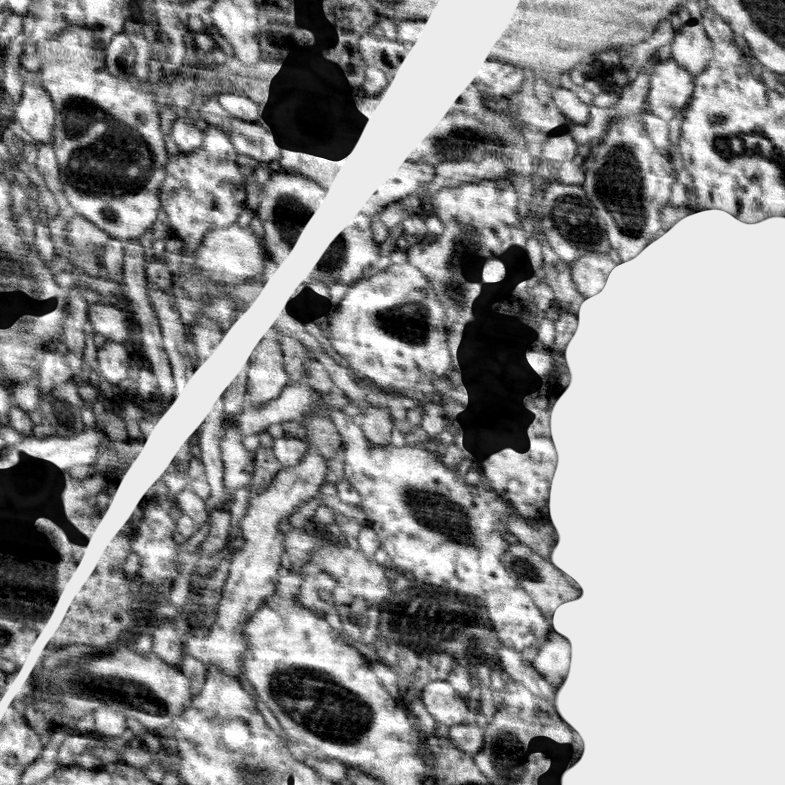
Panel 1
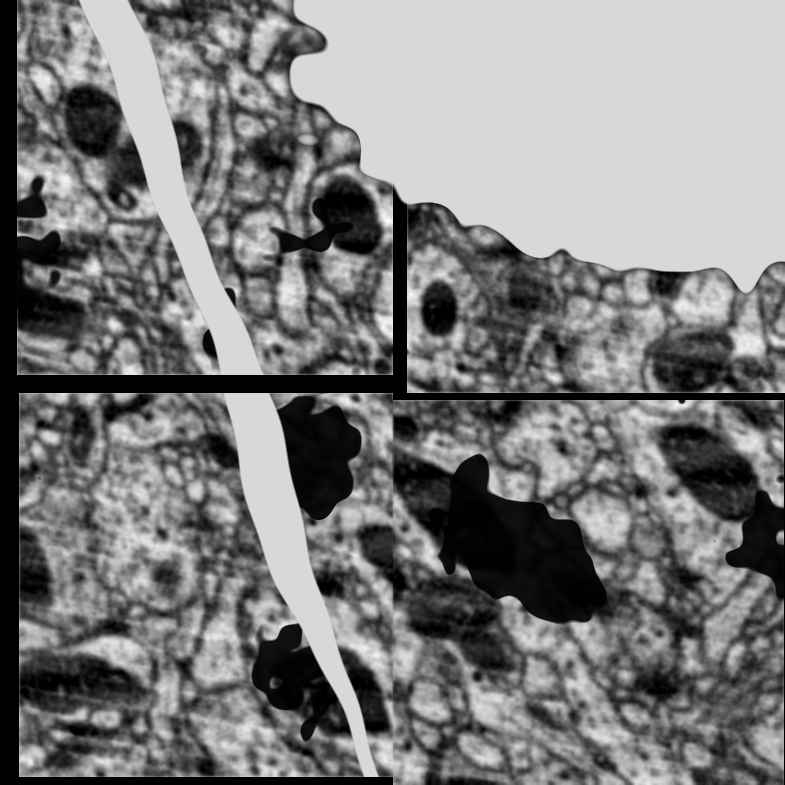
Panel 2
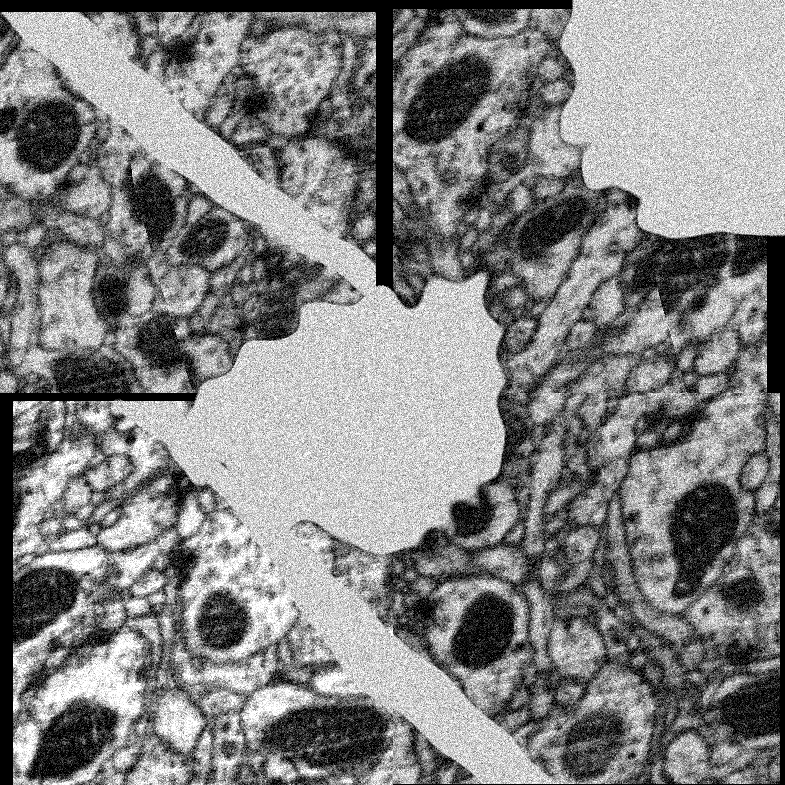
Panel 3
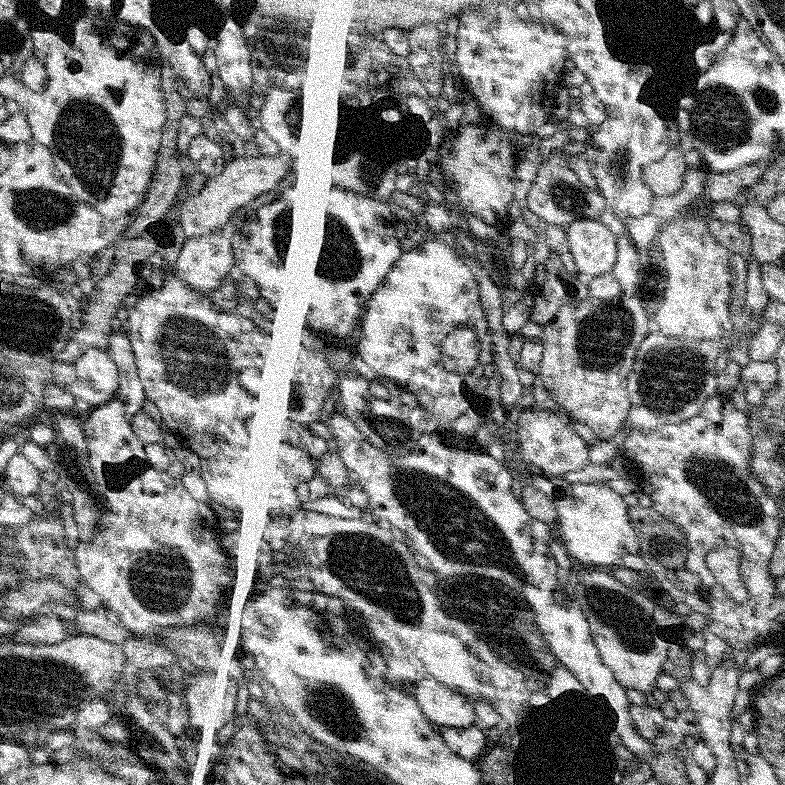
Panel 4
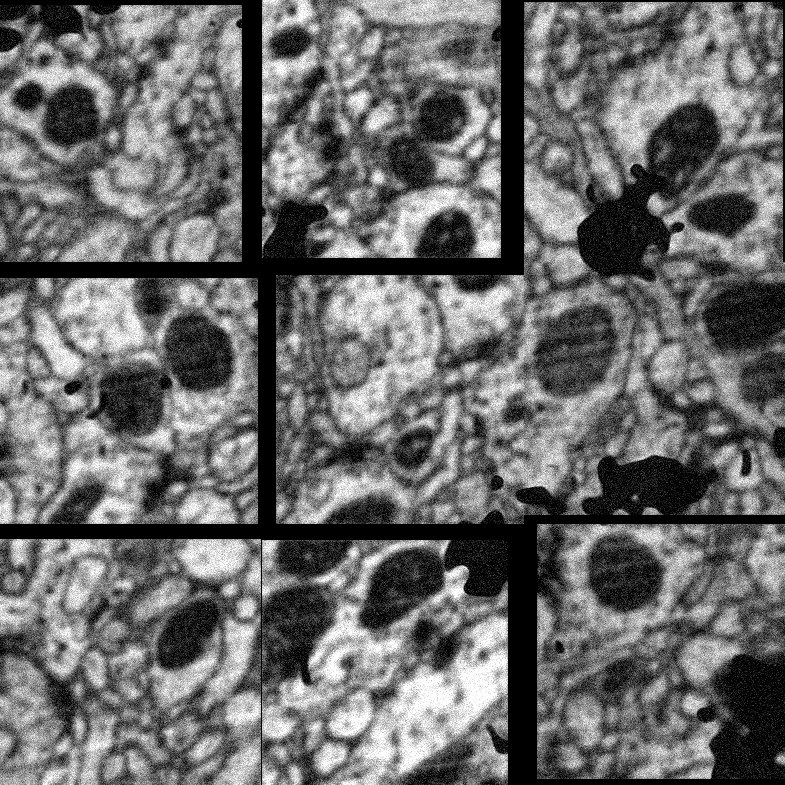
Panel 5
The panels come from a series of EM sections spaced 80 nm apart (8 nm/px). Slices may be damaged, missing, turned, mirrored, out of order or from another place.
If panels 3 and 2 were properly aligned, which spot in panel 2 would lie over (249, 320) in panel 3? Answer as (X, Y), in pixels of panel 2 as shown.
(545, 283)

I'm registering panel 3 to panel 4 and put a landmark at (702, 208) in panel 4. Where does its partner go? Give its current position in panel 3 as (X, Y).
(61, 226)

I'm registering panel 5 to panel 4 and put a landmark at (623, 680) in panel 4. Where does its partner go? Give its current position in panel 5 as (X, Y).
(192, 691)

